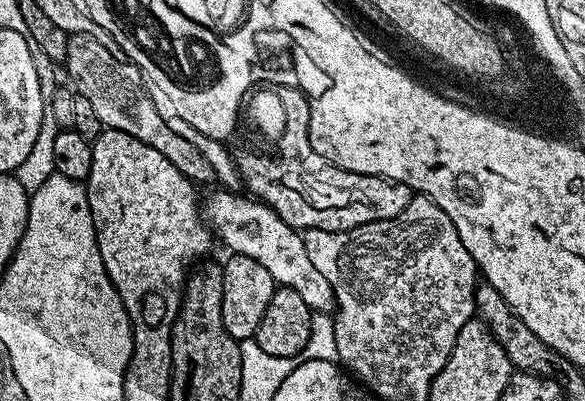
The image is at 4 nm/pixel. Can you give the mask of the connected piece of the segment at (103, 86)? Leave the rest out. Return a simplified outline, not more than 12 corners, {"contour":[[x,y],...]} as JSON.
{"contour":[[69,37],[75,93],[101,127],[158,148],[197,183],[214,175],[170,132],[131,62],[109,43]]}

